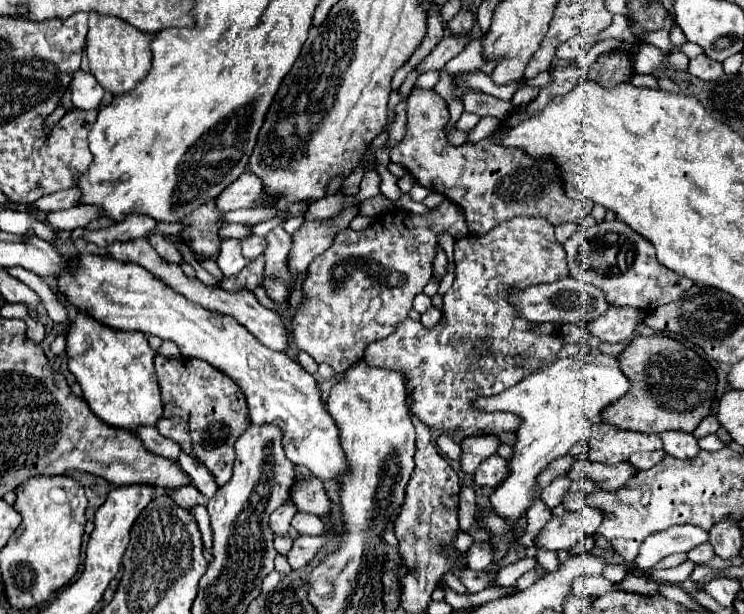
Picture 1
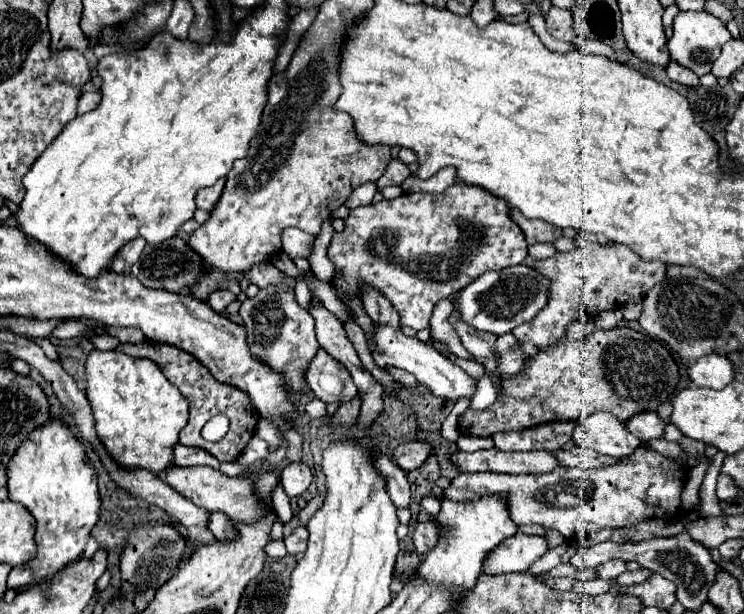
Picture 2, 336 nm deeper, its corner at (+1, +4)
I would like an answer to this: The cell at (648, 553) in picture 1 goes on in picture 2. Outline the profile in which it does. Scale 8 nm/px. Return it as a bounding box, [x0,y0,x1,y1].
[597,558,627,580]

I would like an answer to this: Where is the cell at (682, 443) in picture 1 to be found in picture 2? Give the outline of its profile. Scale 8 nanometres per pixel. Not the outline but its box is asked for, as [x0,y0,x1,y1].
[625,412,665,444]

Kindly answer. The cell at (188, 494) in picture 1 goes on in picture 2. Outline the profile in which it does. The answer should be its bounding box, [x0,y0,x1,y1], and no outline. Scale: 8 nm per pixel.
[209,512,235,540]

